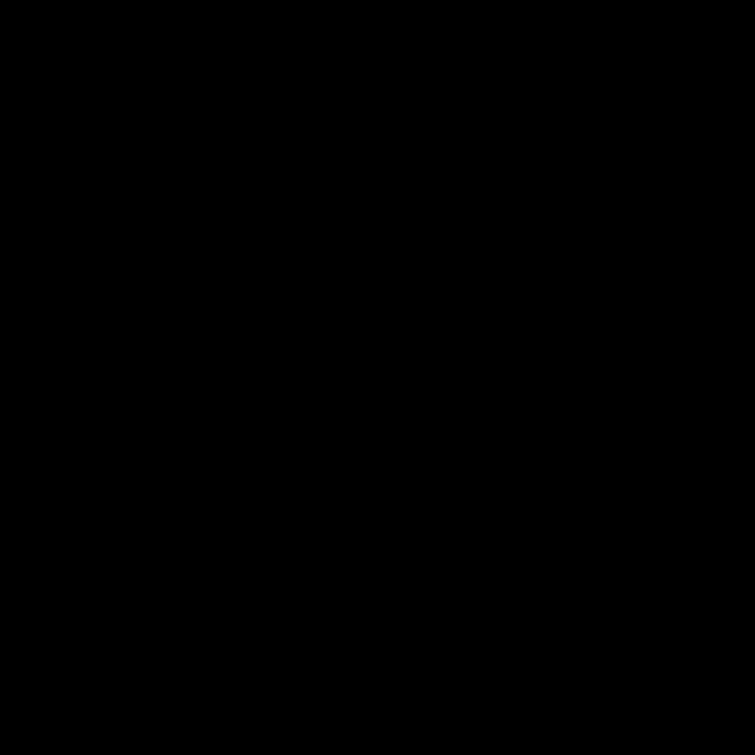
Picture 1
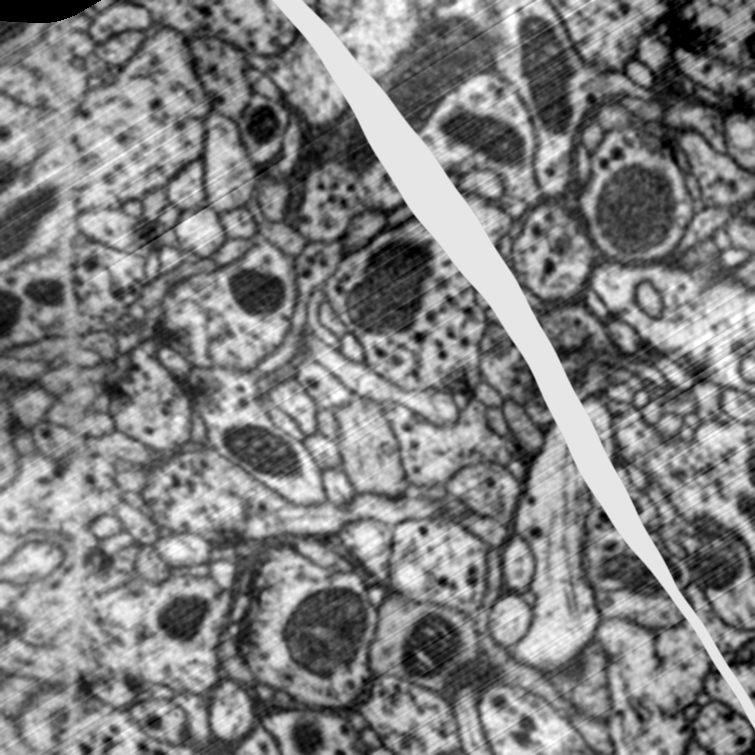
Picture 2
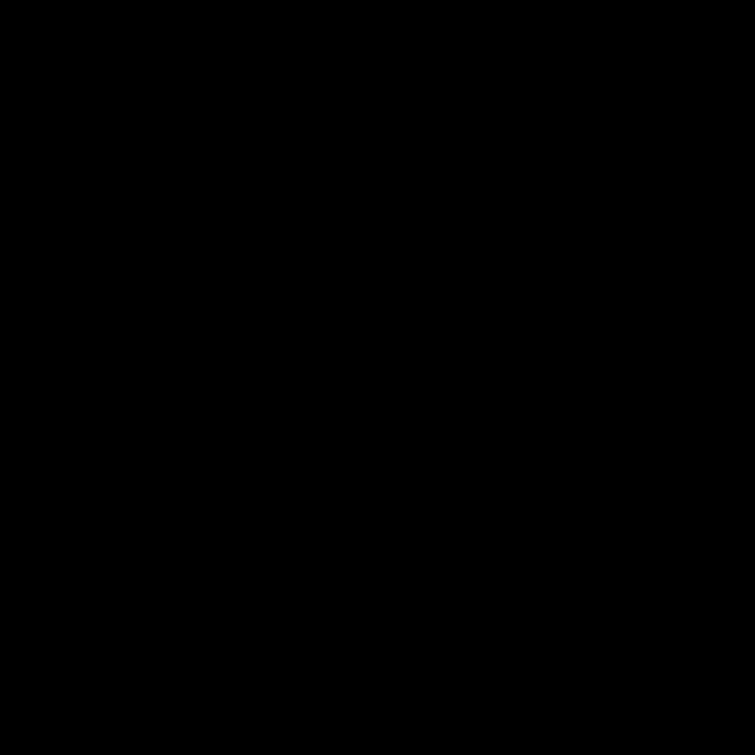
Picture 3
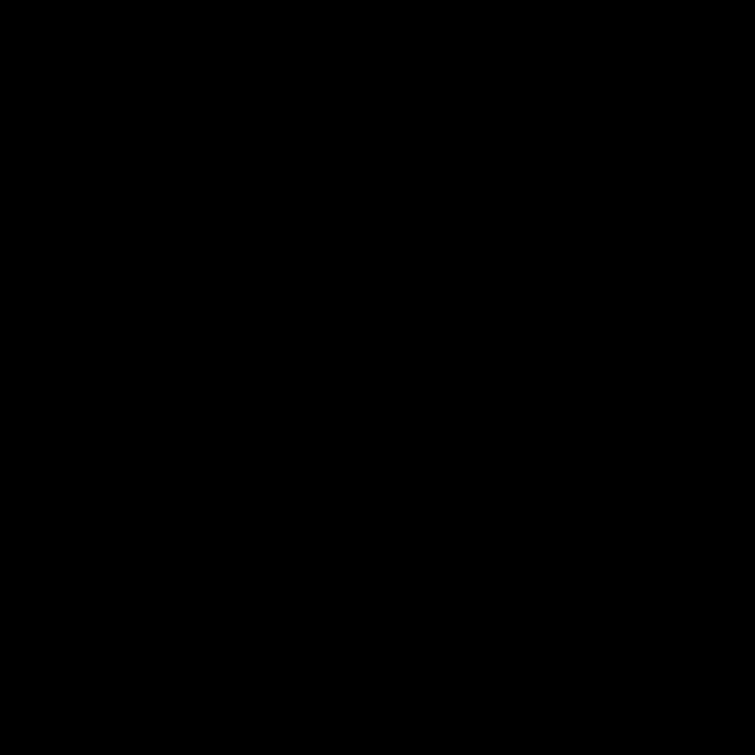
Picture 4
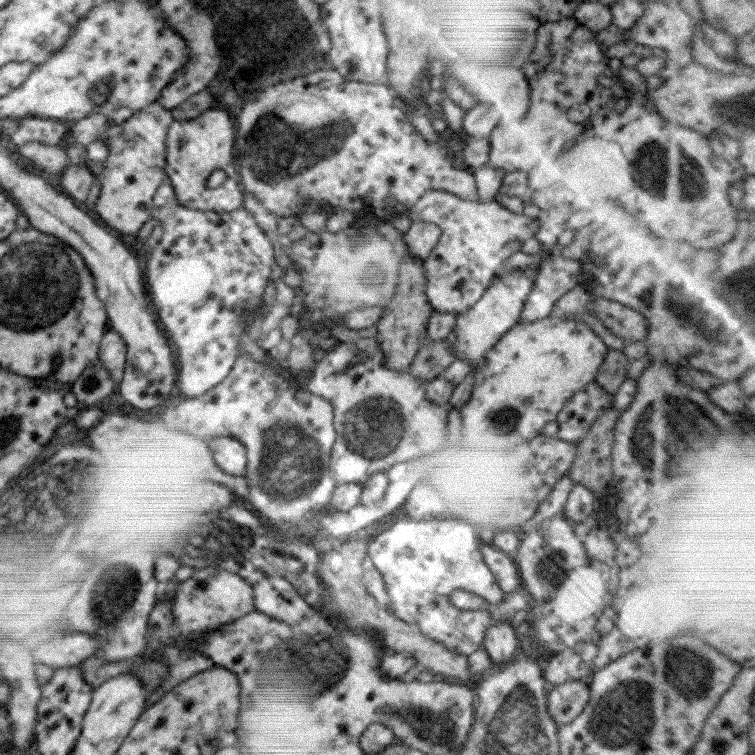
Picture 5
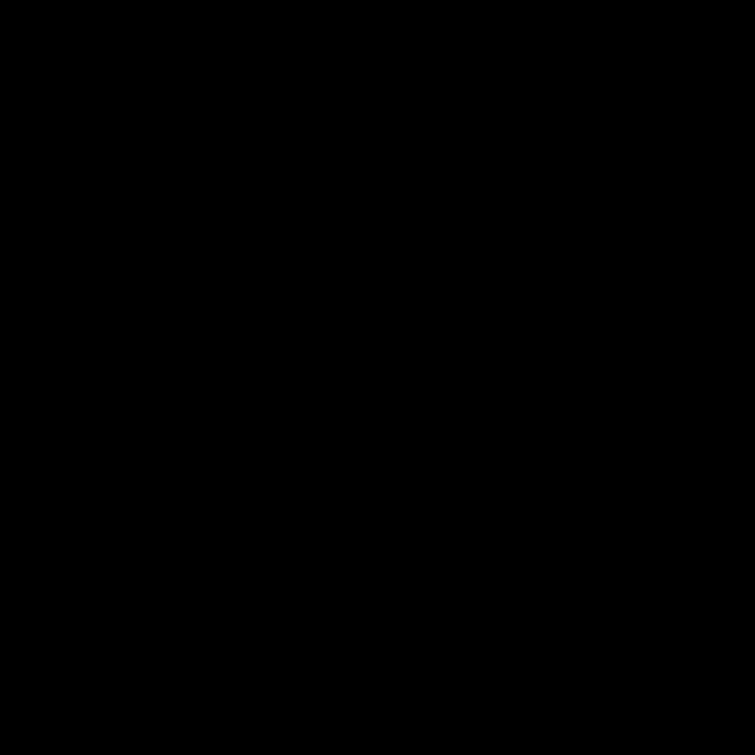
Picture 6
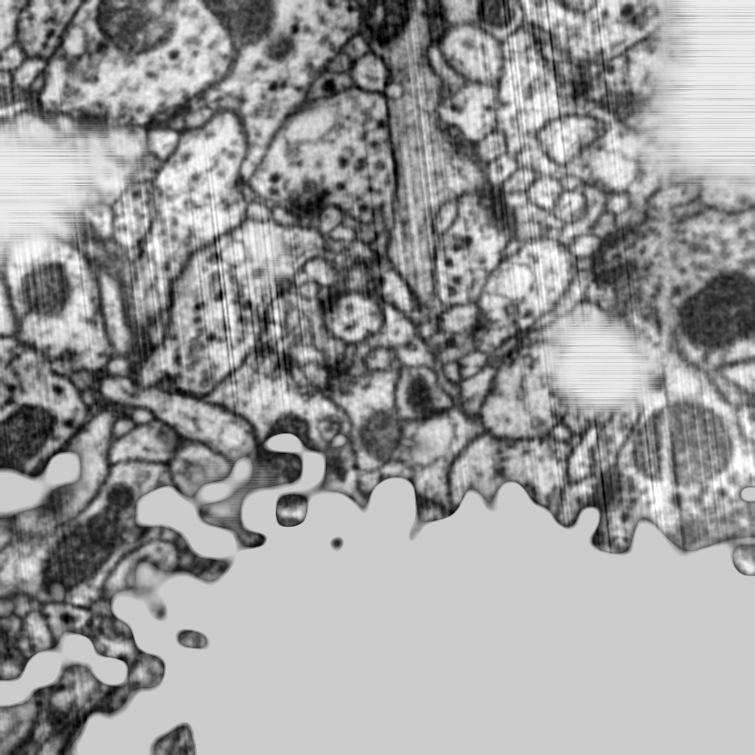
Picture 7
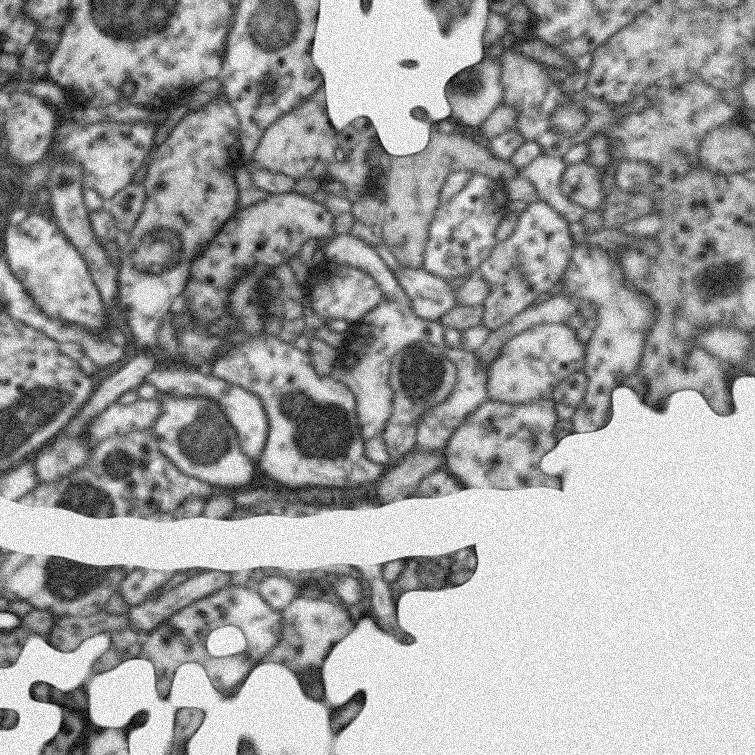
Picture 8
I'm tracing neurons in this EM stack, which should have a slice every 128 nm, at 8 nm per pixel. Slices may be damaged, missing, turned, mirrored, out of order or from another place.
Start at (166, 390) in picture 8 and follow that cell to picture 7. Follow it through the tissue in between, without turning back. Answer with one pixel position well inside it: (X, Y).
(190, 418)

